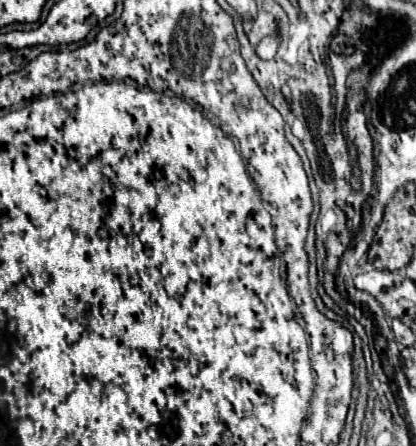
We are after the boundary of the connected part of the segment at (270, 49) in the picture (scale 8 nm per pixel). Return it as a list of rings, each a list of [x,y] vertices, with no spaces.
[[[257,43],[255,53],[257,53],[257,57],[263,59],[263,61],[273,59],[275,53],[277,53],[277,43]]]

